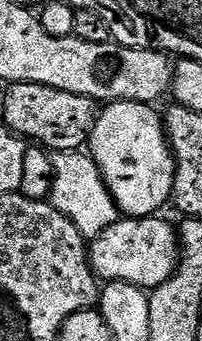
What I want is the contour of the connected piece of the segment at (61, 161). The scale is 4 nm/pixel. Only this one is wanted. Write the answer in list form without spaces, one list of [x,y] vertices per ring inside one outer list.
[[[82,150],[60,151],[51,155],[53,161],[53,189],[51,190],[50,204],[57,208],[63,216],[83,235],[83,238],[90,241],[96,239],[109,225],[113,225],[121,218],[119,206],[115,204],[115,198],[111,196],[111,190],[107,182],[103,180],[99,166],[90,154]]]

